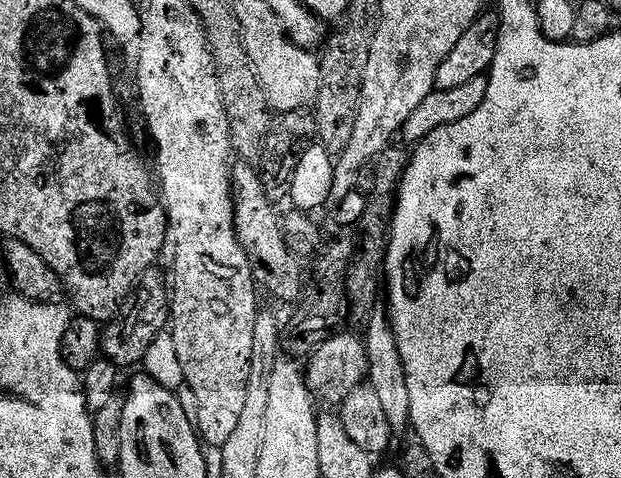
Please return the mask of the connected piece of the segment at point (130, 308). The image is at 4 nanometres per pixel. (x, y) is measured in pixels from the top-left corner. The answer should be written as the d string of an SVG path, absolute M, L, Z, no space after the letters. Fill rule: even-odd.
M155 266L144 270L138 279L133 292L127 298L122 308L114 315L102 330L102 352L119 370L138 368L143 363L149 346L160 333L167 331L170 319L171 289L168 287L168 276L161 272L161 267Z

